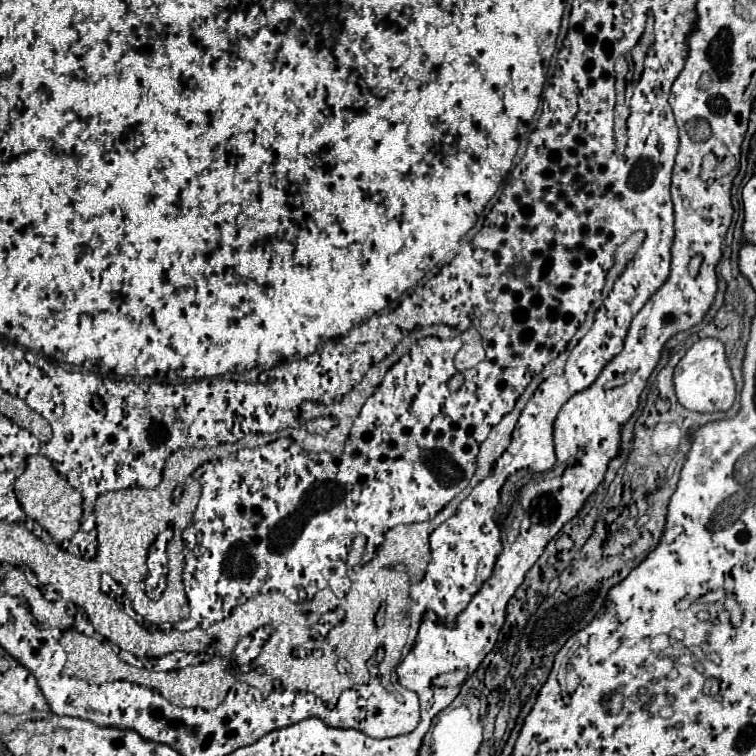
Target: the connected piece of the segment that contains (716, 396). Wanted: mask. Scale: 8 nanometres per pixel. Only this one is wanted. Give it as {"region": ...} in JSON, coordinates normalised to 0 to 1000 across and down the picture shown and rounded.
{"region":[[[930,447],[919,452],[896,481],[890,503],[901,537],[914,545],[962,545],[972,534],[975,513],[962,481],[959,458],[946,447]]]}

